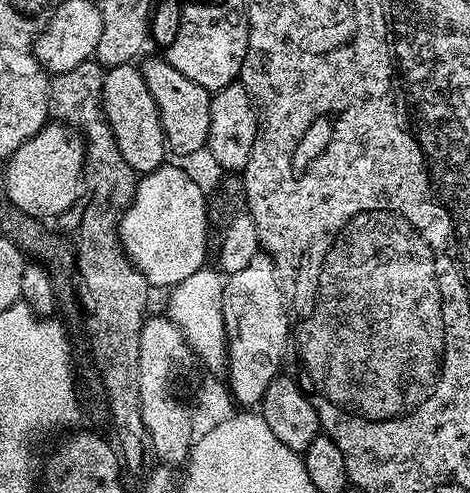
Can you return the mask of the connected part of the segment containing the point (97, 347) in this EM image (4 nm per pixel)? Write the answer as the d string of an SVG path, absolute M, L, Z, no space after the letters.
M90 60L71 68L62 74L54 74L49 80L49 101L54 119L68 124L85 140L85 173L83 189L77 195L77 201L66 214L64 221L77 222L77 235L71 241L71 249L75 255L75 274L85 285L89 299L83 302L83 318L85 314L85 330L89 333L89 342L93 345L93 354L97 357L97 366L101 369L101 382L105 385L105 394L109 397L109 414L117 434L117 448L126 471L139 472L146 466L146 454L152 453L153 441L147 426L143 423L143 408L139 404L139 348L141 347L141 329L147 317L145 309L149 306L149 282L135 268L121 247L121 239L117 237L118 219L101 218L109 210L116 194L122 194L125 200L133 197L137 188L139 175L137 171L123 160L123 152L119 152L119 144L115 144L115 136L101 111L101 89L105 79L106 67L96 60Z

